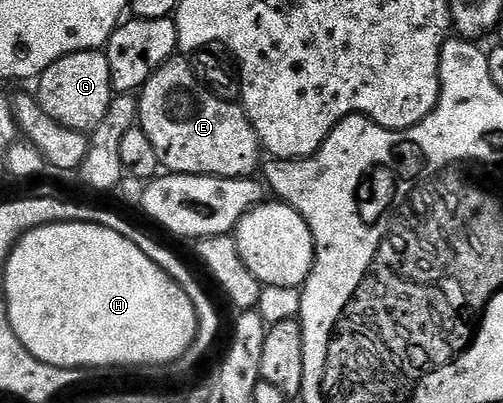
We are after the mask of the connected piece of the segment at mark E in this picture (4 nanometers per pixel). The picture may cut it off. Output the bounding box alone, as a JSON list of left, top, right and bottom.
[138,61,262,179]

